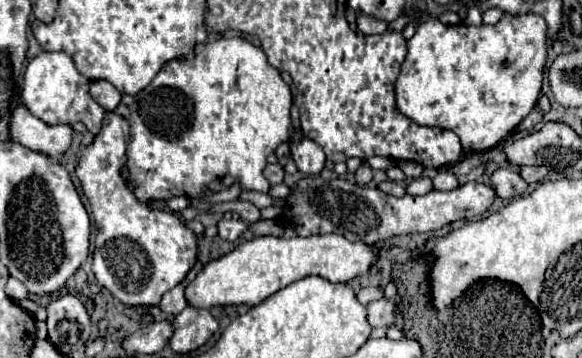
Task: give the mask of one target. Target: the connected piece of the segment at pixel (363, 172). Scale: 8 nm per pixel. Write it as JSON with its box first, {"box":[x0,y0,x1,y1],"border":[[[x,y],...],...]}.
{"box":[355,165,373,185],"border":[[[361,165],[357,171],[355,171],[355,181],[359,183],[359,185],[367,185],[367,183],[371,183],[373,181],[373,169],[369,167],[369,165]]]}

